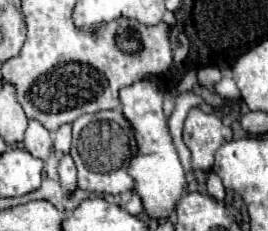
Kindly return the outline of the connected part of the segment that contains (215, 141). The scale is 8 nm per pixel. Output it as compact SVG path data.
M192 108L184 122L184 142L192 152L192 166L196 170L210 170L216 150L232 140L232 128L224 126L214 114Z

